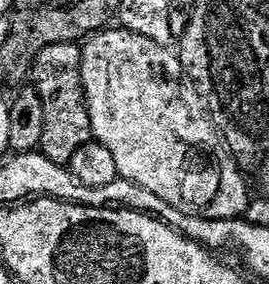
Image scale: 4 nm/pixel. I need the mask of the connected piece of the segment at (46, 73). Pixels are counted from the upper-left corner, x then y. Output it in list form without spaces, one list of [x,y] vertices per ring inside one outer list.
[[[78,43],[48,45],[34,62],[32,86],[44,105],[44,137],[40,154],[53,163],[69,165],[72,153],[92,139],[92,121],[82,84],[82,47]]]

